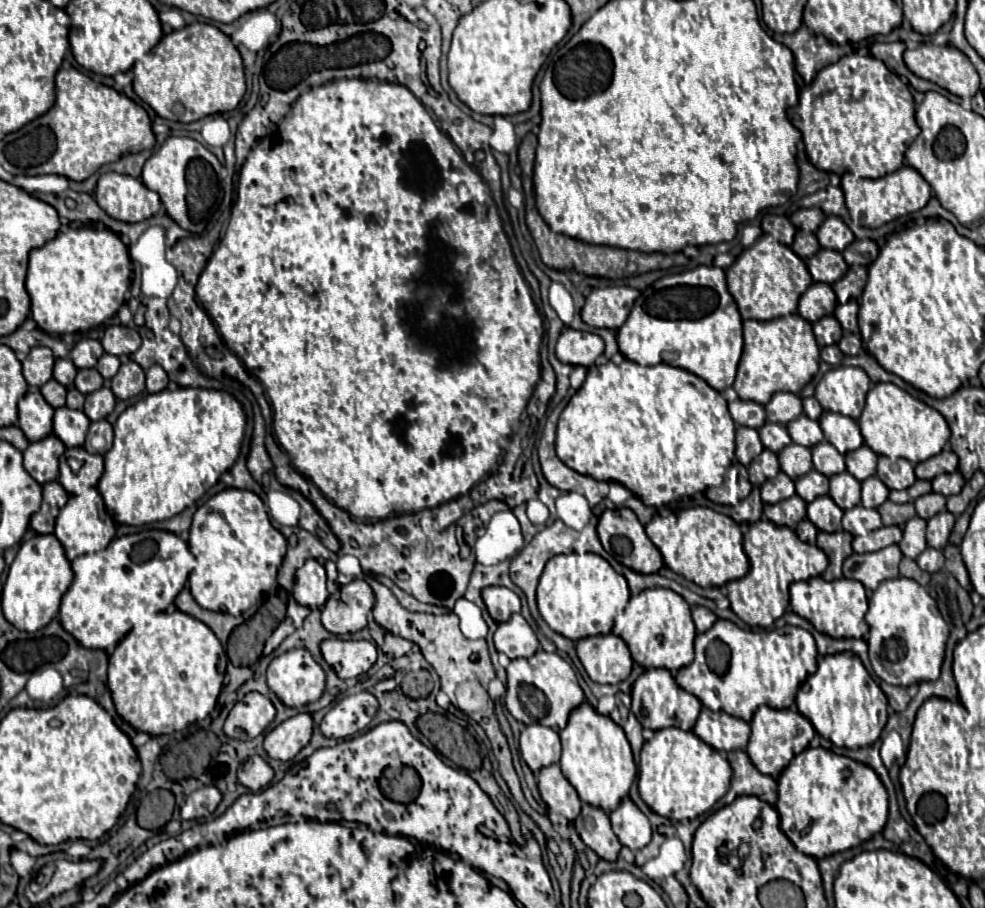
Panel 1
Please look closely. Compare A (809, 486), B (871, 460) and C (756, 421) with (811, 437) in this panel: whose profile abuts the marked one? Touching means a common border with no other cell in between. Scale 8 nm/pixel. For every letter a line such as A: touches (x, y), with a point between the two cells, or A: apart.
A: apart
B: apart
C: apart

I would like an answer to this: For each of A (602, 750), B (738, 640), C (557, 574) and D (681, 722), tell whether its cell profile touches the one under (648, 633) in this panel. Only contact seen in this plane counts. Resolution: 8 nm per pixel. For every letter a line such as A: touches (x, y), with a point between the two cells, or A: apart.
A: apart
B: touches (694, 655)
C: touches (618, 613)
D: touches (661, 667)

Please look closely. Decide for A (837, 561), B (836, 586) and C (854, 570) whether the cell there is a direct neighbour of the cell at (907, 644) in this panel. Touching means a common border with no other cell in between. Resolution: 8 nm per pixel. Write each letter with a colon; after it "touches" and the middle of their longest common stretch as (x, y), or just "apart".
A: apart
B: touches (864, 616)
C: touches (884, 581)

